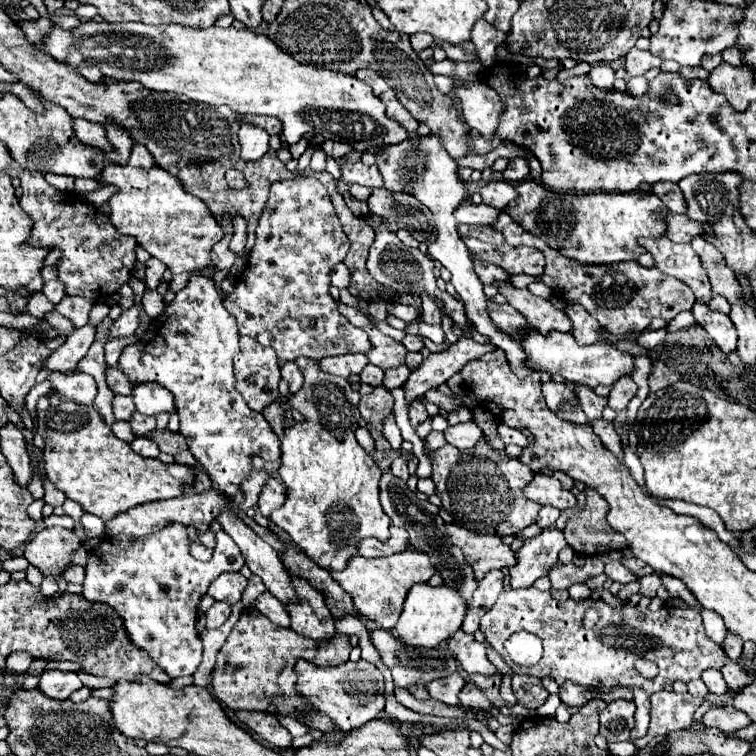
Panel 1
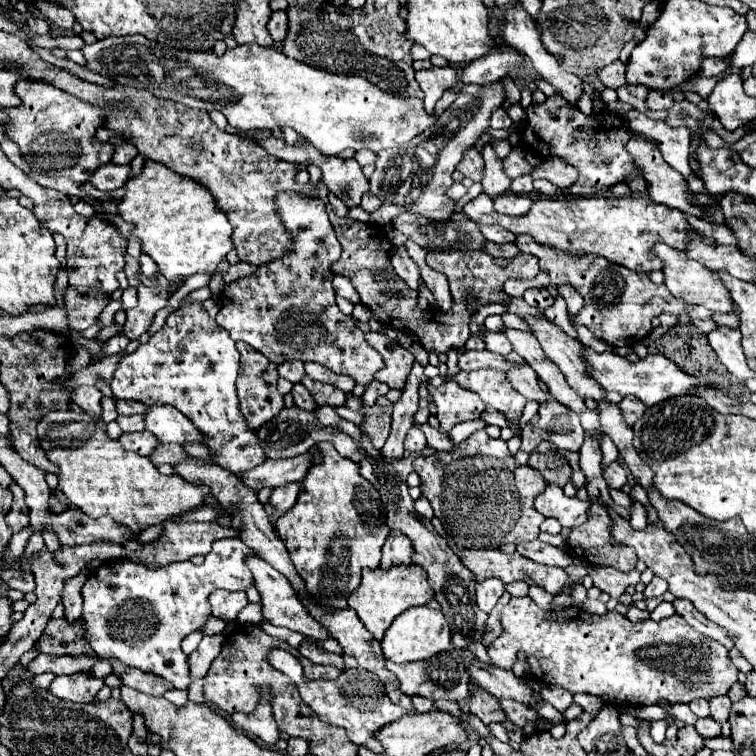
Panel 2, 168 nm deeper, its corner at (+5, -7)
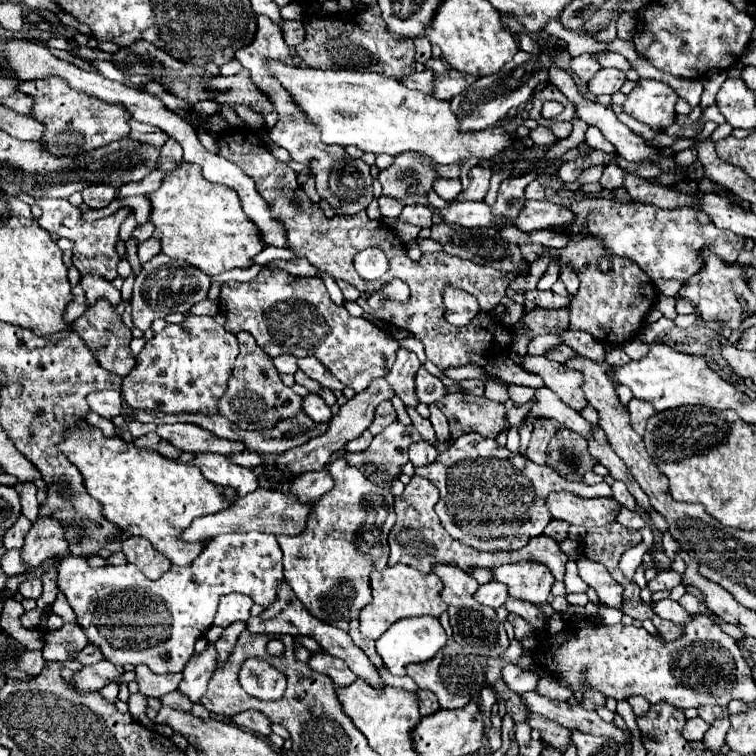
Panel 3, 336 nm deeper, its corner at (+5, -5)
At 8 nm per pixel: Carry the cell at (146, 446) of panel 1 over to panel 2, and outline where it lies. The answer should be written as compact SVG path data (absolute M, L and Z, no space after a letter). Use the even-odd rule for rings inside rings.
M160 443L150 455L148 455L148 459L154 463L154 465L160 465L160 463L170 463L170 465L174 465L174 463L180 463L182 459L186 457L186 453L182 451L182 447L178 447L178 445L174 445L174 443Z

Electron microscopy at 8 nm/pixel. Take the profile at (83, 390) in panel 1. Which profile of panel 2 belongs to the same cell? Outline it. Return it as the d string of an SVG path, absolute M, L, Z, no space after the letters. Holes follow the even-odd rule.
M84 385L84 387L78 387L74 389L72 393L72 403L76 403L82 411L90 413L90 415L100 415L102 407L100 407L100 399L102 399L102 393L96 389L96 387L90 387L90 385Z

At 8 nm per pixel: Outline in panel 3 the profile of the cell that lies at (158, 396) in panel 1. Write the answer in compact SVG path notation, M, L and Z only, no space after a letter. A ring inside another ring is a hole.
M158 425L156 433L172 443L174 447L182 451L192 453L220 453L220 455L232 455L242 453L246 445L242 441L230 441L216 437L214 433L206 433L206 429L198 429L198 425Z

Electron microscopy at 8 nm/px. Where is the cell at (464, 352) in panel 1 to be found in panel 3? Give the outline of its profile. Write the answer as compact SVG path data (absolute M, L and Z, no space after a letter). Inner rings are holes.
M526 355L522 359L522 367L530 373L540 375L544 379L546 387L552 389L554 393L558 393L558 397L566 405L576 409L578 413L588 405L586 395L582 391L584 377L580 371L570 369L558 361L548 359L548 357L530 357L530 355Z

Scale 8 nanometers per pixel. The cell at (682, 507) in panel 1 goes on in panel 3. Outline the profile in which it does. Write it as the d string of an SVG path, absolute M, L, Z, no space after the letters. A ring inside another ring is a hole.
M466 433L458 437L434 465L418 467L418 475L432 481L440 491L436 513L442 527L464 545L482 551L522 549L532 537L540 537L550 523L552 513L546 509L546 497L552 491L570 491L578 497L612 497L608 483L586 485L566 481L548 465L536 465L522 455L510 453L488 437Z

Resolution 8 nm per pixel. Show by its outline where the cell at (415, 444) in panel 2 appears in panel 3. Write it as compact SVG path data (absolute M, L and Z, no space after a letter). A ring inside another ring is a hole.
M420 441L418 445L410 447L410 463L414 467L422 467L422 465L430 465L434 463L438 457L438 451L434 445L430 445L428 441Z

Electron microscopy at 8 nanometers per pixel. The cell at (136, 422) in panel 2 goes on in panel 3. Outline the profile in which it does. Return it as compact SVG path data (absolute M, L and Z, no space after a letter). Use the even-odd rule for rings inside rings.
M130 421L130 423L128 423L128 431L130 431L134 437L142 437L142 435L146 435L146 433L152 433L152 431L156 431L156 425L154 425L154 423Z

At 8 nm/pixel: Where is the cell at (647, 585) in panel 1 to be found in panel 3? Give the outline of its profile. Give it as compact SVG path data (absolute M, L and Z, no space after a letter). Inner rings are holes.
M658 571L656 579L650 581L648 587L650 587L652 591L660 591L660 589L668 589L668 591L670 591L670 589L678 587L680 581L682 581L682 577L680 577L680 573L676 573L676 571Z

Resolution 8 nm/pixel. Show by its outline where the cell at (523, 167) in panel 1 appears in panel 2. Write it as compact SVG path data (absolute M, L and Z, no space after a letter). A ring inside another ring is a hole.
M522 175L522 177L516 177L510 185L510 191L512 193L518 193L518 195L528 195L532 193L532 177L530 175Z

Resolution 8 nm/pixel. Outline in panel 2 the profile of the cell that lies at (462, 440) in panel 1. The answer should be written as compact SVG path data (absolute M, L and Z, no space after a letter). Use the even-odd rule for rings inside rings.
M420 425L420 429L424 431L426 439L428 439L428 445L436 451L452 451L454 449L454 443L446 437L446 433L430 427L430 425Z

